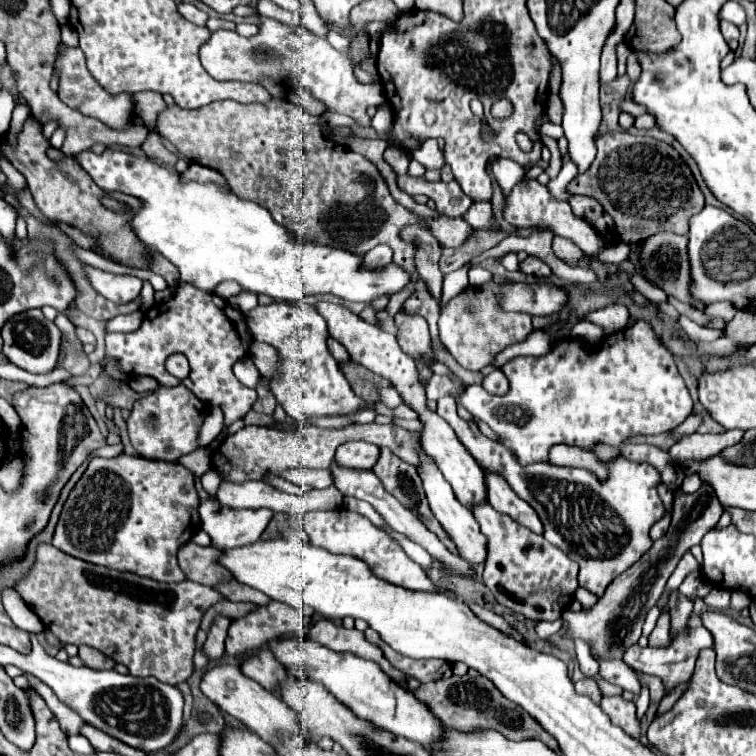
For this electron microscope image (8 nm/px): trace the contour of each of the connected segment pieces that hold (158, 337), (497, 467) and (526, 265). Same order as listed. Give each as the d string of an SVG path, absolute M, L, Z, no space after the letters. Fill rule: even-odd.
M180 284L176 294L162 304L154 304L144 314L142 326L128 334L106 334L106 358L116 358L126 374L152 376L162 386L184 384L200 400L220 406L224 410L224 428L244 418L252 408L258 394L254 388L246 388L232 372L234 364L248 356L252 346L250 328L240 312L234 310L234 320L226 308L218 304L216 294L202 292L190 284ZM172 352L182 352L190 362L188 378L180 380L166 372L164 362Z
M440 398L436 412L454 428L458 440L486 472L500 472L510 488L538 512L544 524L544 538L580 566L580 586L596 596L600 596L618 574L626 572L652 546L648 530L666 512L658 496L662 478L652 464L632 462L618 456L604 464L608 468L608 478L604 482L600 482L592 470L584 468L554 466L548 462L522 466L514 452L500 442L486 438L474 424L458 418L456 398Z
M528 256L524 262L520 262L520 272L524 272L526 276L536 276L536 278L548 278L548 276L552 276L550 266L546 266L544 262L540 262L534 256Z

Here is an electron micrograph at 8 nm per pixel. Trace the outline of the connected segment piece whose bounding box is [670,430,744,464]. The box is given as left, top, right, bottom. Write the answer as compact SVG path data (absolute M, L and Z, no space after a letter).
M726 430L722 434L690 434L670 448L670 456L678 464L684 464L688 460L702 462L736 444L742 434L742 430Z

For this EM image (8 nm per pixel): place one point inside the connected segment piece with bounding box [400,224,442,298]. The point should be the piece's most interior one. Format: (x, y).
(428, 251)

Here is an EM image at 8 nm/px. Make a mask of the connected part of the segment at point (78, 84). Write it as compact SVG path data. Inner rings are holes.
M60 42L58 46L58 54L56 54L56 62L54 62L54 70L58 70L58 96L64 104L68 104L72 110L78 110L86 116L98 118L100 122L104 122L106 126L114 128L114 130L122 130L126 126L132 124L134 120L134 110L130 108L130 92L120 92L120 94L108 94L98 80L94 80L94 76L90 76L88 68L86 68L86 58L84 52L78 46L68 46L64 42Z

